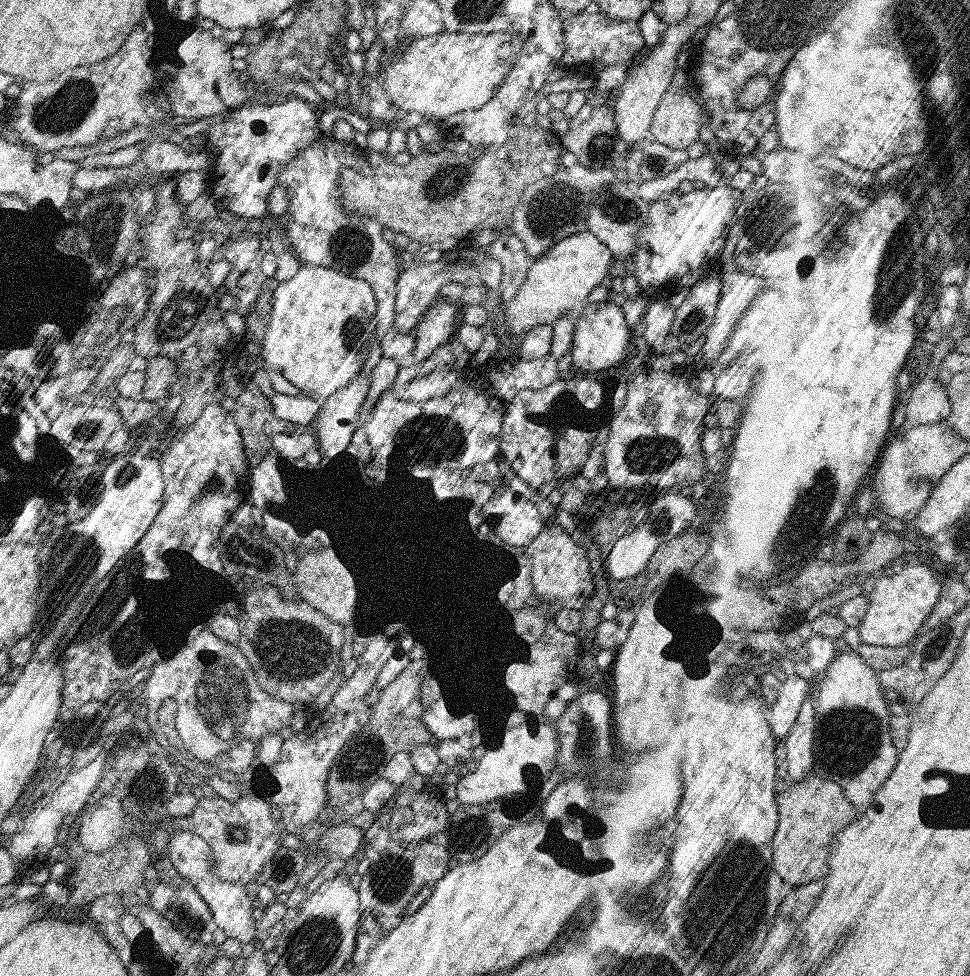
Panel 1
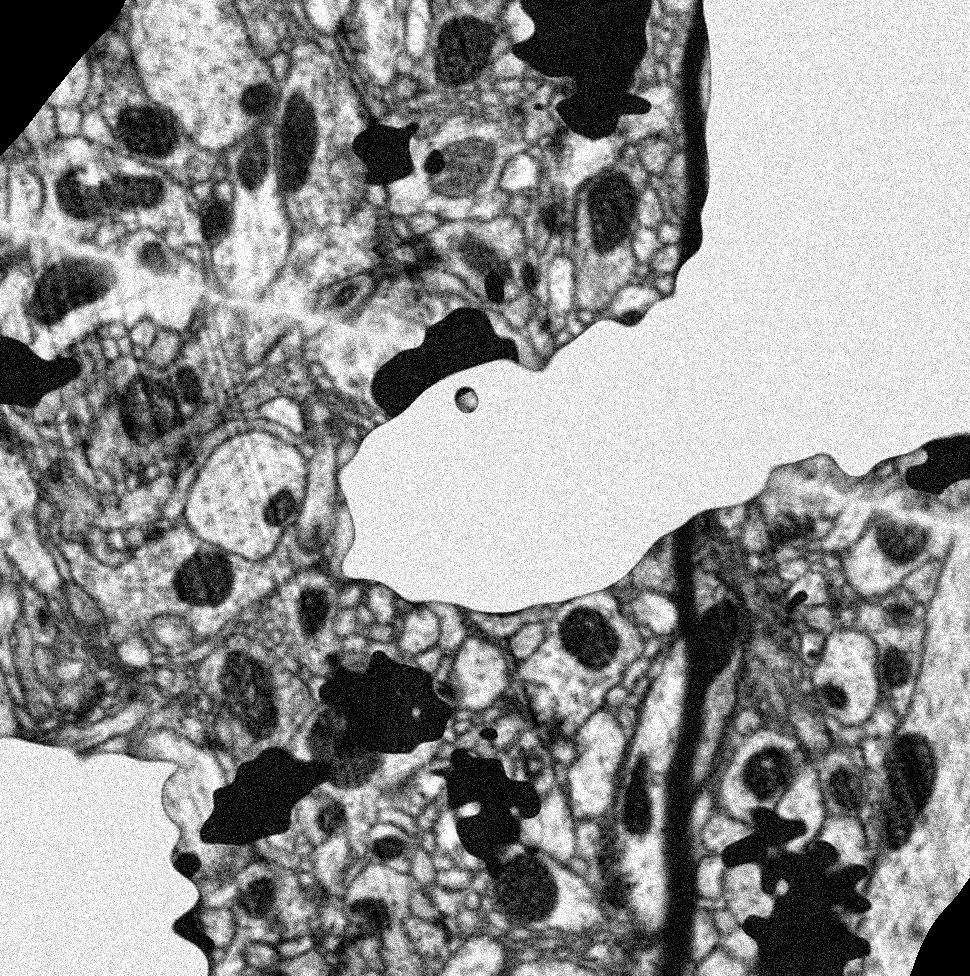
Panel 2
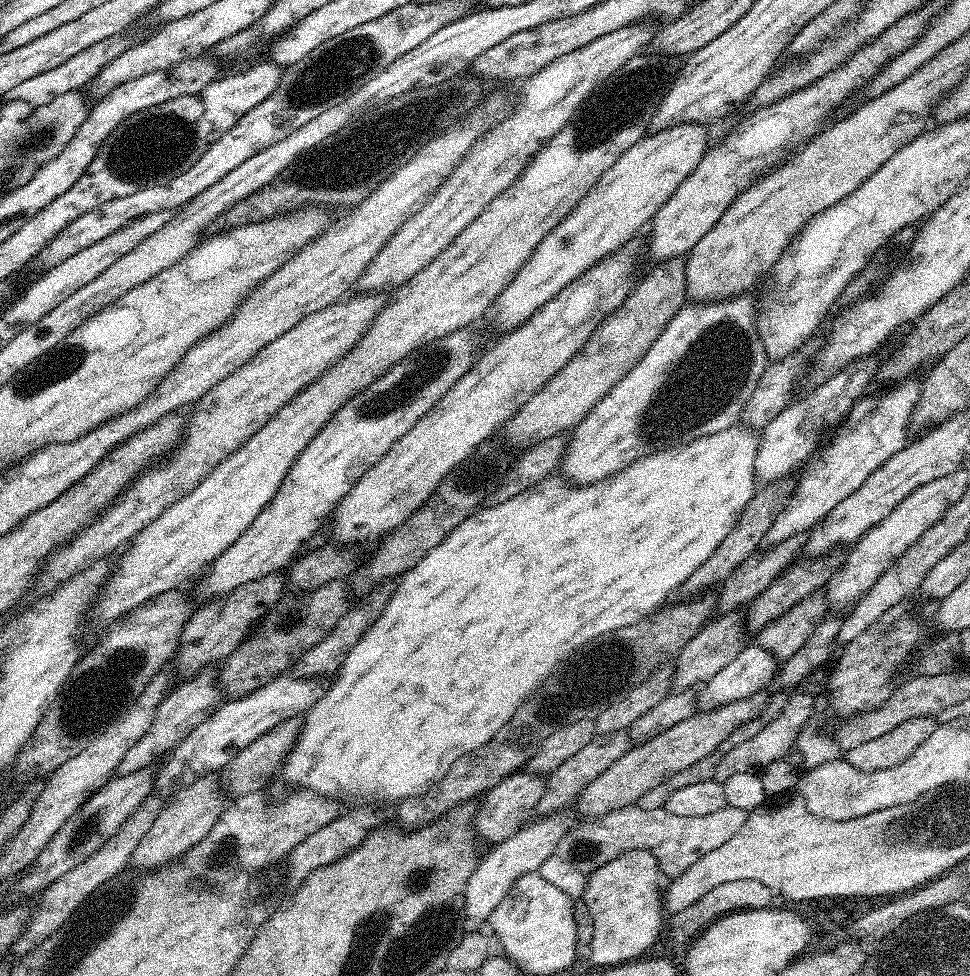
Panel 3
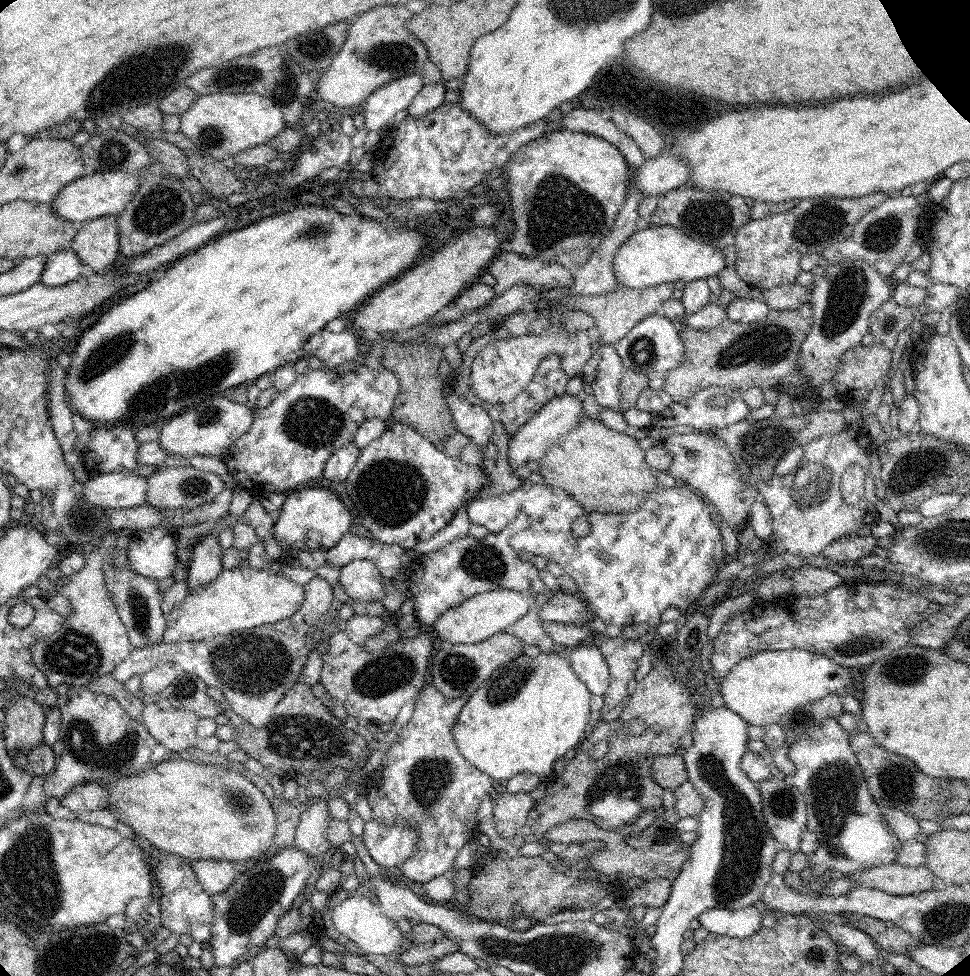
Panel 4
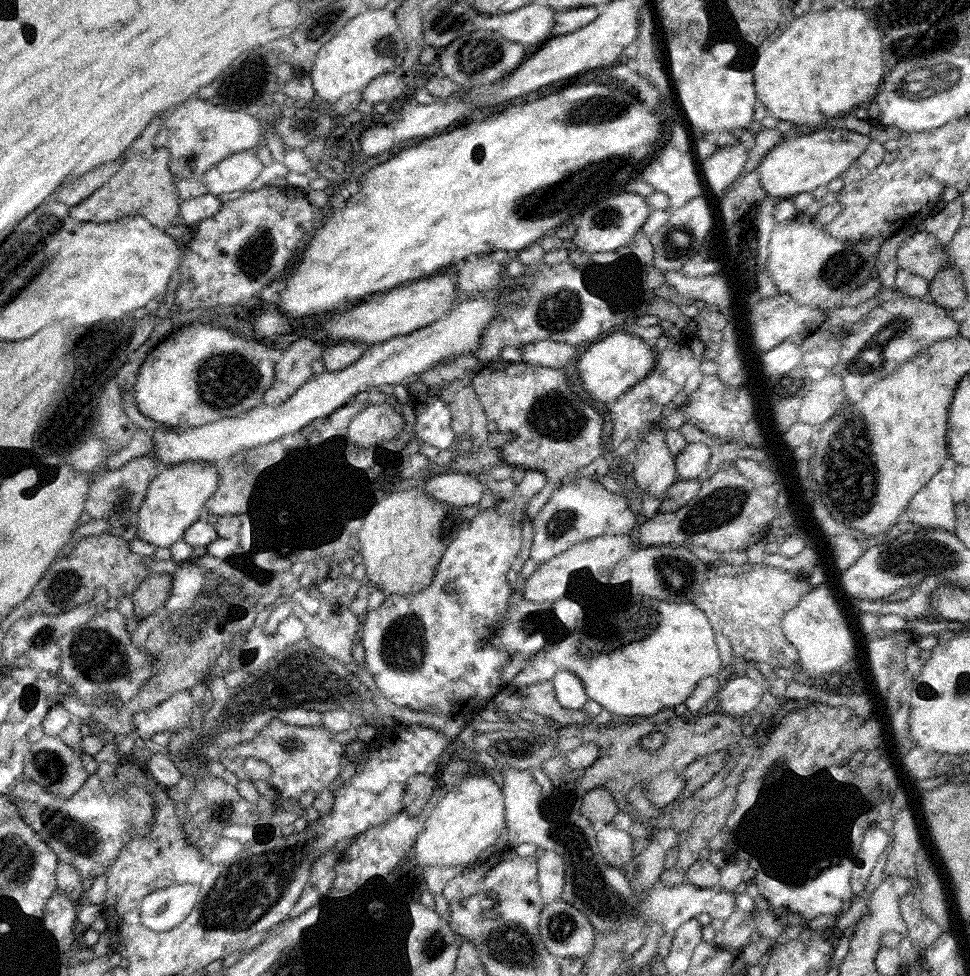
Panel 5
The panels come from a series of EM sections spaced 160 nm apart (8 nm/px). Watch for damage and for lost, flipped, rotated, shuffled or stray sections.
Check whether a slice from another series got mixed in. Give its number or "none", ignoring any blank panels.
3

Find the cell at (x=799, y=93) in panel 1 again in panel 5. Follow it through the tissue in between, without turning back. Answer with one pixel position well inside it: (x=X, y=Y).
(x=806, y=164)

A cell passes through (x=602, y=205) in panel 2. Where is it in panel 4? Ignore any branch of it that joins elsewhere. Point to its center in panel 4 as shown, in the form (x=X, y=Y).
(x=738, y=356)

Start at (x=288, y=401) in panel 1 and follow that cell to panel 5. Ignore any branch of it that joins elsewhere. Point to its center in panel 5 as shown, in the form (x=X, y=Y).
(x=568, y=691)

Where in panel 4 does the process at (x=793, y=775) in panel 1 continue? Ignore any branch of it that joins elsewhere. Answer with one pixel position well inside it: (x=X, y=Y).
(x=380, y=108)

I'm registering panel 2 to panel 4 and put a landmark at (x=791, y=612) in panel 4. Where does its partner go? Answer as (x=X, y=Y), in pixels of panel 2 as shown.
(x=336, y=206)

